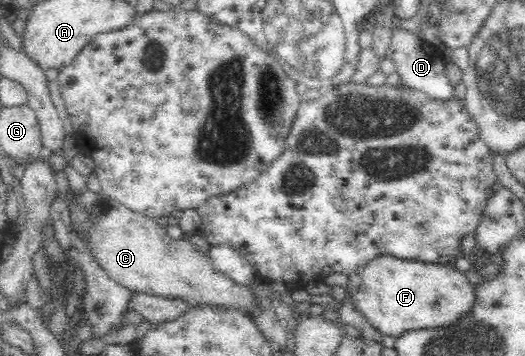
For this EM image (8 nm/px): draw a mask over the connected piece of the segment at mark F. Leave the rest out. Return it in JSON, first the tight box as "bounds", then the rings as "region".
{"bounds":[345,256,475,338],"region":[[[379,256],[361,268],[357,274],[349,276],[348,288],[345,288],[349,300],[363,312],[373,326],[383,335],[399,338],[409,330],[429,330],[429,328],[449,328],[459,322],[463,316],[473,312],[475,306],[475,286],[469,283],[464,272],[452,264],[427,263],[392,256]]]}

